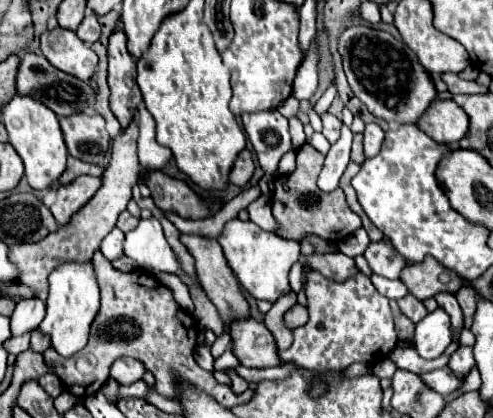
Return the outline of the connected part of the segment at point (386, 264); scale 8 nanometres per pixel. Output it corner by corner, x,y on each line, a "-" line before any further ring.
371,242
363,256
365,256
369,268
375,274
385,276
385,278
399,278
403,266
407,264
407,260
393,254
393,250
389,246
385,246
385,242

